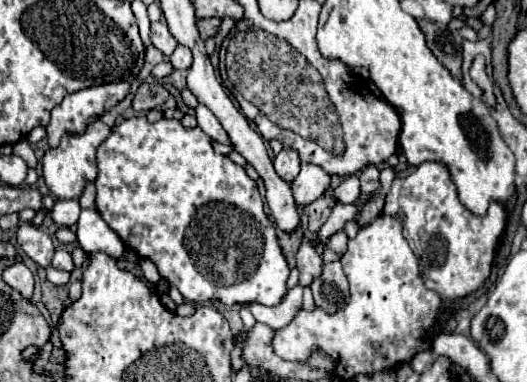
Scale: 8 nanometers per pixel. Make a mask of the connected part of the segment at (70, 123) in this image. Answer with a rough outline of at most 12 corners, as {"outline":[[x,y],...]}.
{"outline":[[118,81],[66,95],[46,127],[50,147],[120,103]]}

